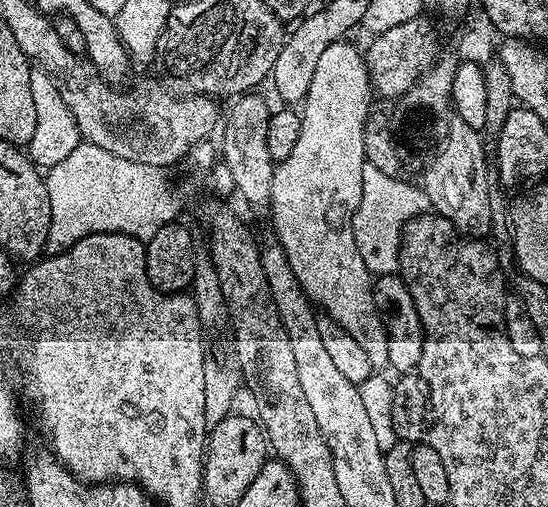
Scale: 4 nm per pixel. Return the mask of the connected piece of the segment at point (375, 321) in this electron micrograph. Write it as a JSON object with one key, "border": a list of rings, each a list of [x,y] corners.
{"border":[[[350,40],[328,44],[316,63],[316,73],[312,75],[312,84],[308,84],[306,101],[300,106],[300,136],[289,156],[274,167],[268,211],[274,234],[278,237],[275,238],[277,245],[285,248],[288,264],[292,264],[294,278],[301,284],[306,297],[315,307],[323,306],[326,309],[323,311],[333,322],[360,340],[360,344],[366,347],[371,367],[386,368],[390,365],[386,324],[374,303],[372,275],[360,257],[352,232],[354,210],[360,208],[364,172],[368,168],[364,156],[364,124],[372,113],[370,98],[372,87],[363,51],[357,50]]]}

